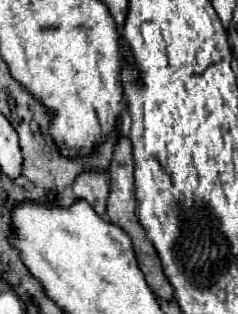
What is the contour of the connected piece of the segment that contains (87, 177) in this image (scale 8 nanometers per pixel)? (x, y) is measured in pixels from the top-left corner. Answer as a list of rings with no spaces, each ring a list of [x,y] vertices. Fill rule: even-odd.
[[[83,171],[73,181],[73,193],[77,199],[85,199],[99,215],[105,215],[109,183],[105,171]]]

